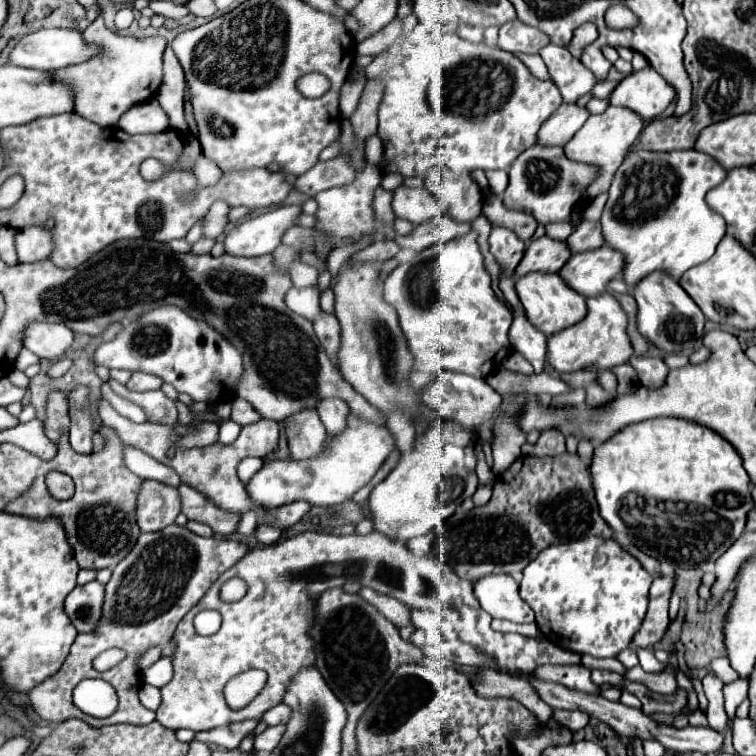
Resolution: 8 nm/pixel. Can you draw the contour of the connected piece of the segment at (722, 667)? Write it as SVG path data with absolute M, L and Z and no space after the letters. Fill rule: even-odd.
M718 657L718 659L712 659L710 661L710 669L716 673L718 679L722 679L724 683L730 683L730 681L736 681L740 675L732 669L728 657Z

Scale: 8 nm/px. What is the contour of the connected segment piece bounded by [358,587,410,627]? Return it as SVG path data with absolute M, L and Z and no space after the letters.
M362 587L358 591L358 595L362 599L366 599L368 603L372 603L380 613L384 613L384 617L388 621L392 621L396 627L410 625L410 611L406 613L406 607L402 603L398 603L396 599L386 599L384 595L378 595L374 589L368 589L368 587Z

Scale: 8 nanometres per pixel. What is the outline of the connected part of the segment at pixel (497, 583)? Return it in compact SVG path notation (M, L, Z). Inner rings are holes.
M488 575L474 583L474 593L486 613L512 623L534 623L534 611L520 597L518 583L510 575Z

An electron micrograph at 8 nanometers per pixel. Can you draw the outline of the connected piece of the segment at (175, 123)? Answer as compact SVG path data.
M168 47L164 51L164 85L155 93L155 99L162 103L164 111L170 115L170 127L176 131L186 131L186 119L184 119L184 95L186 95L186 79L184 69L174 55L174 51Z

